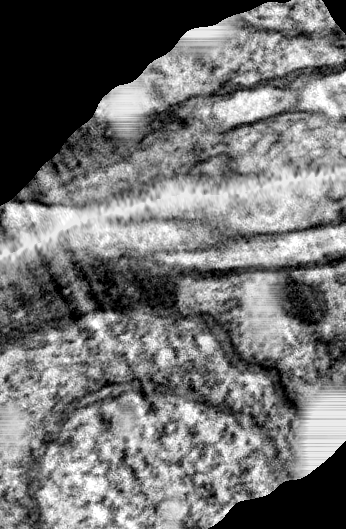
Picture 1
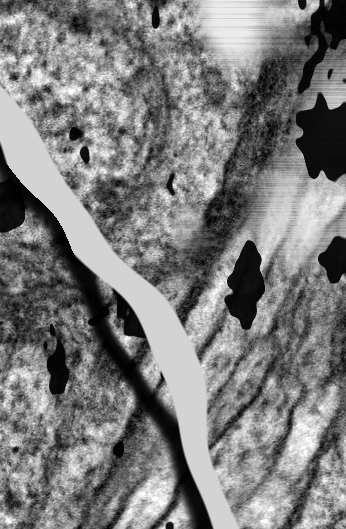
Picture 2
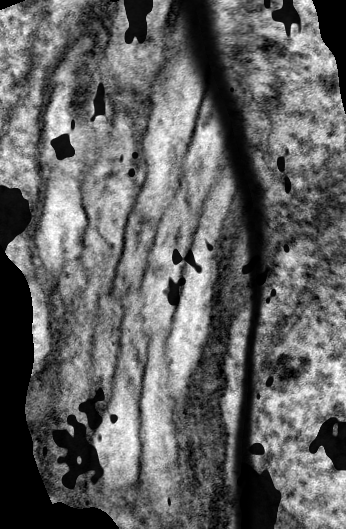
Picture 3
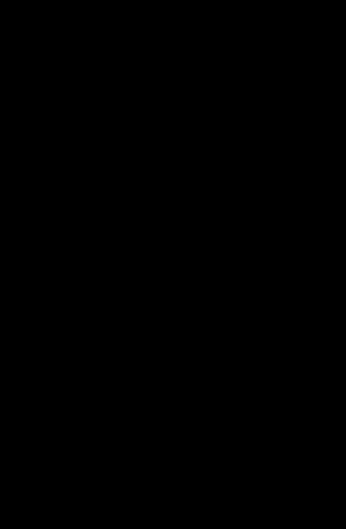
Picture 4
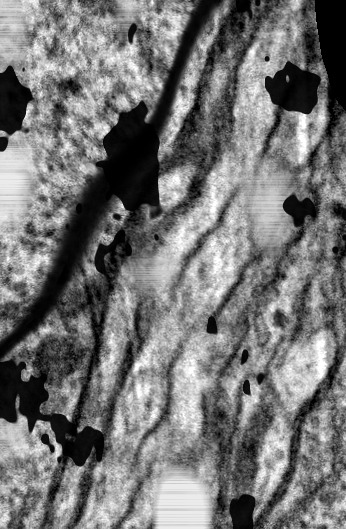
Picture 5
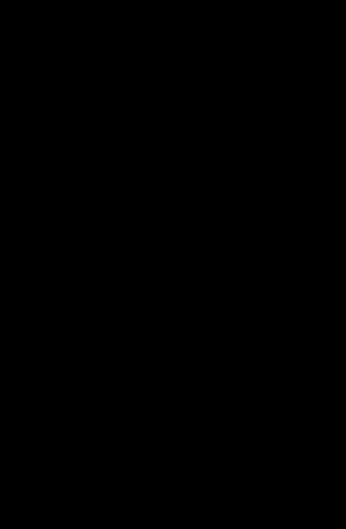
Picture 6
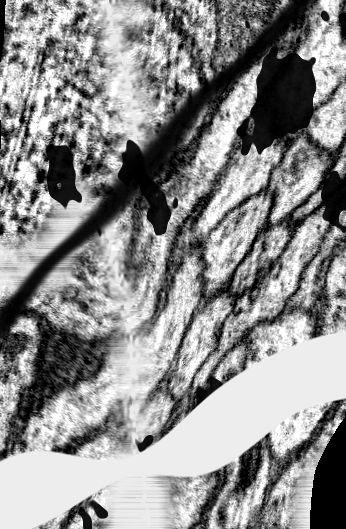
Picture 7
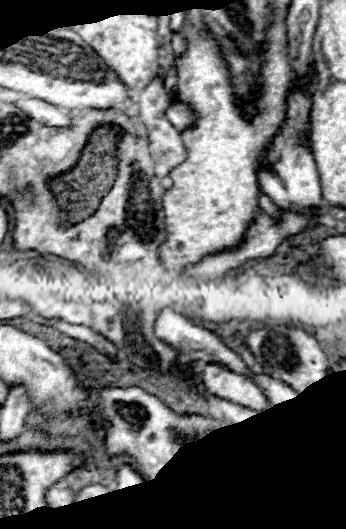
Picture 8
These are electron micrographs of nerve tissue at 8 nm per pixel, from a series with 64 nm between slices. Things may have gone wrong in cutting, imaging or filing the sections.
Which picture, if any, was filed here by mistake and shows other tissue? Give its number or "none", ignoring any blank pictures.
8

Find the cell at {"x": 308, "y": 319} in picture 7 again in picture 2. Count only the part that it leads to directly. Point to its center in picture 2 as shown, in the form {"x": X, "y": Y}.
{"x": 318, "y": 410}

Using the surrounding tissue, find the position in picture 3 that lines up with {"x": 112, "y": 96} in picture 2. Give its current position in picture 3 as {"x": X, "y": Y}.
{"x": 306, "y": 466}

